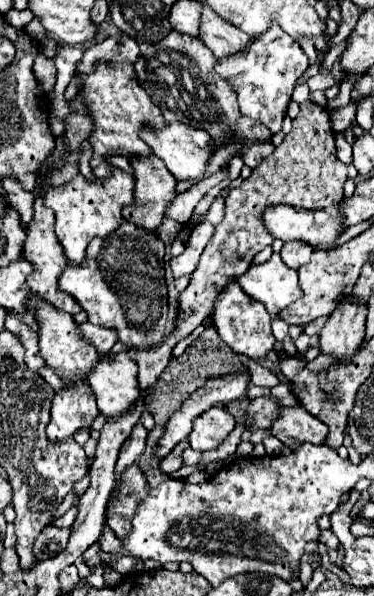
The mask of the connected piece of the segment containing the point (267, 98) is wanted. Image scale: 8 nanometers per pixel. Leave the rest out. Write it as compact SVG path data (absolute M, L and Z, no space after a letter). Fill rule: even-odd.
M273 23L269 31L259 39L255 39L241 55L219 59L217 73L225 77L237 91L241 113L259 119L273 133L277 133L281 131L285 109L291 101L295 83L305 73L307 67L309 59L301 49L301 45L289 33L285 33L277 23Z

